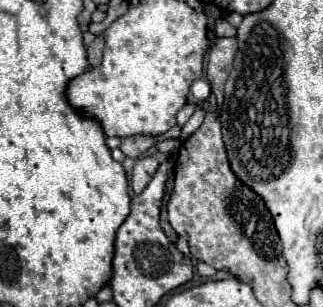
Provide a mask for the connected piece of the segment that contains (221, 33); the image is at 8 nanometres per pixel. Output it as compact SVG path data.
M218 19L216 21L214 33L216 33L216 37L236 37L236 29L226 19Z

